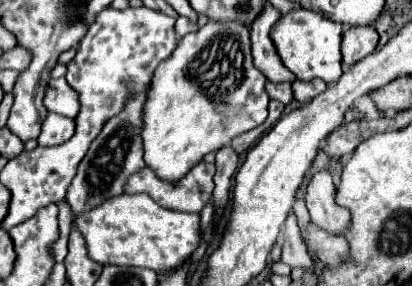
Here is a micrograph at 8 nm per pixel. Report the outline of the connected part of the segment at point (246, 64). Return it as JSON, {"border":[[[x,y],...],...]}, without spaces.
{"border":[[[210,20],[196,32],[178,40],[170,58],[158,68],[150,84],[148,102],[144,106],[144,160],[156,174],[168,182],[178,182],[188,170],[202,160],[204,154],[230,144],[236,134],[260,126],[268,116],[268,94],[264,90],[266,76],[252,64],[250,30],[246,24]]]}

